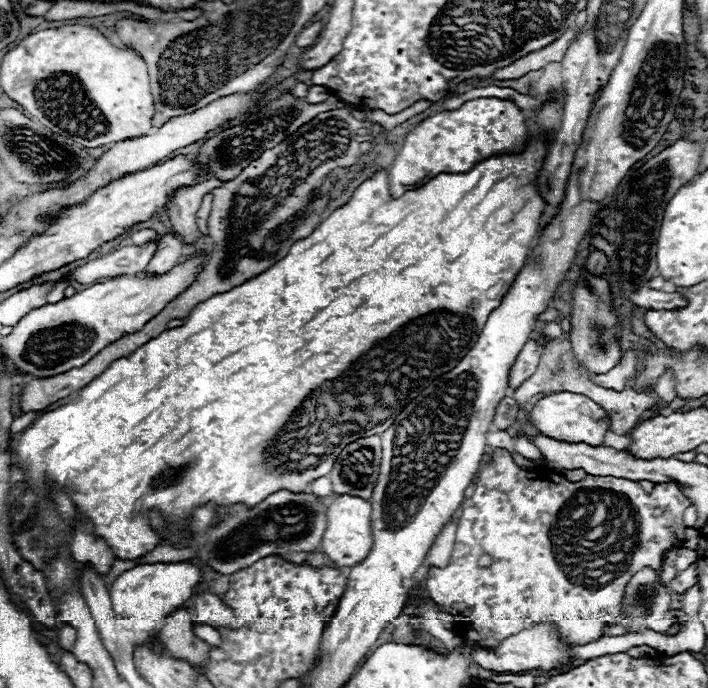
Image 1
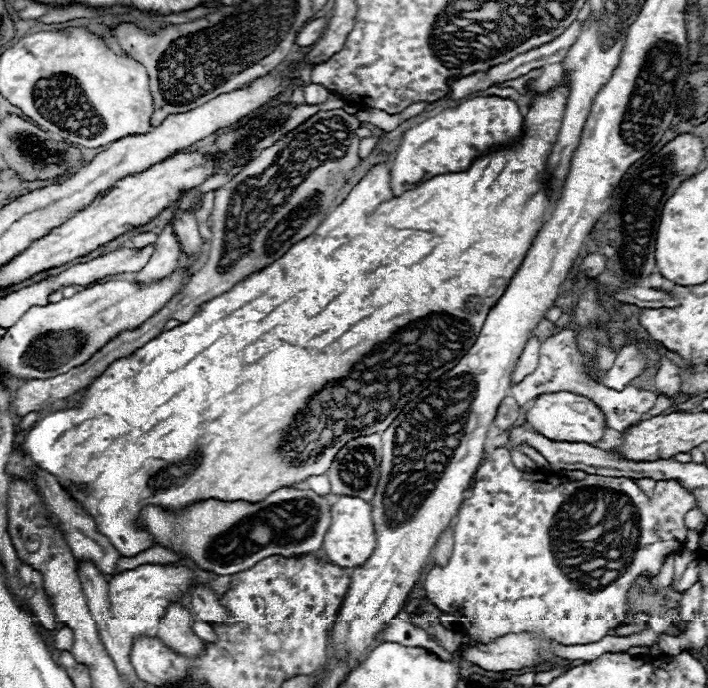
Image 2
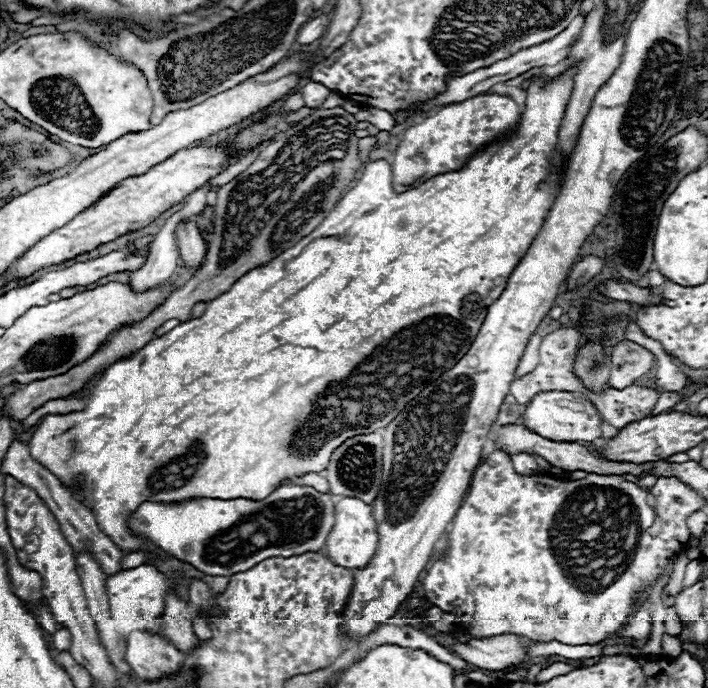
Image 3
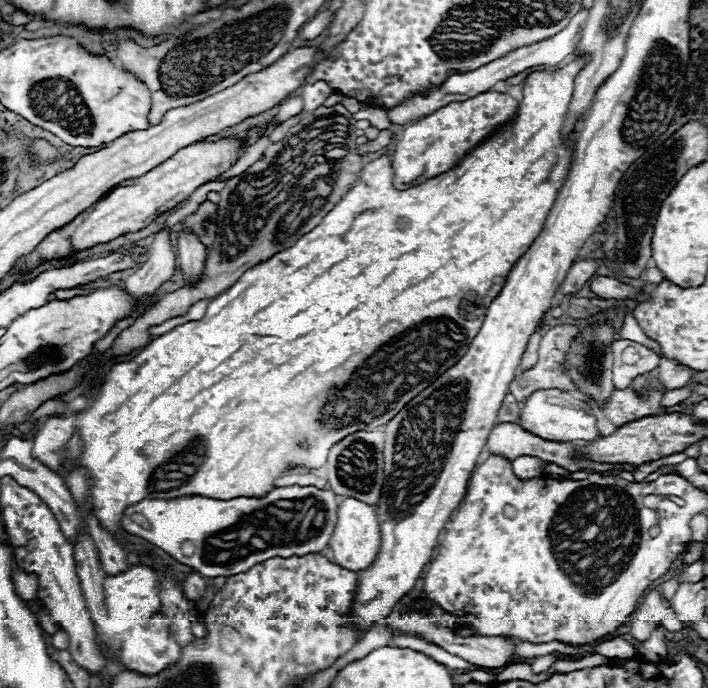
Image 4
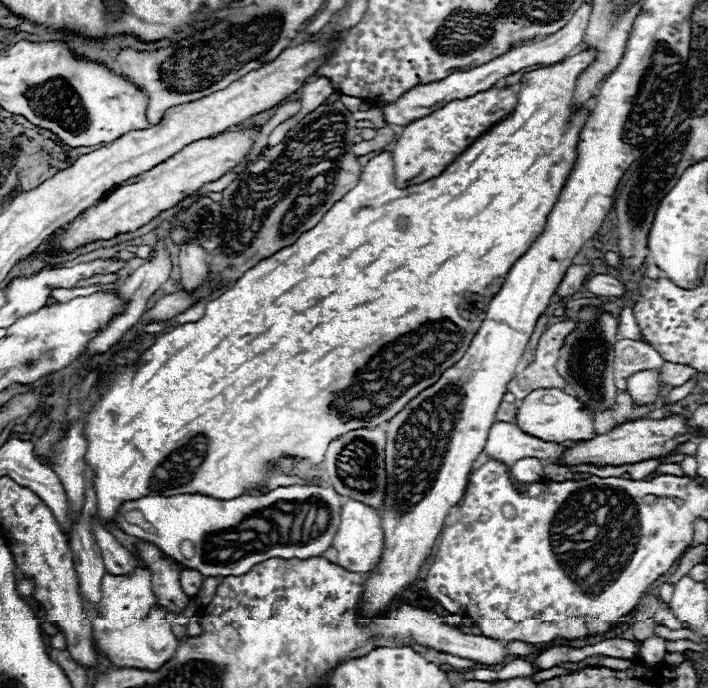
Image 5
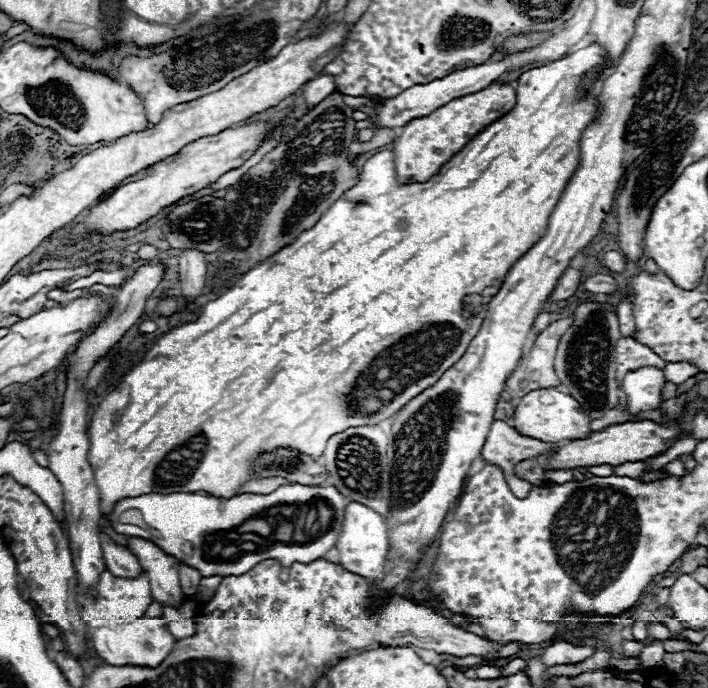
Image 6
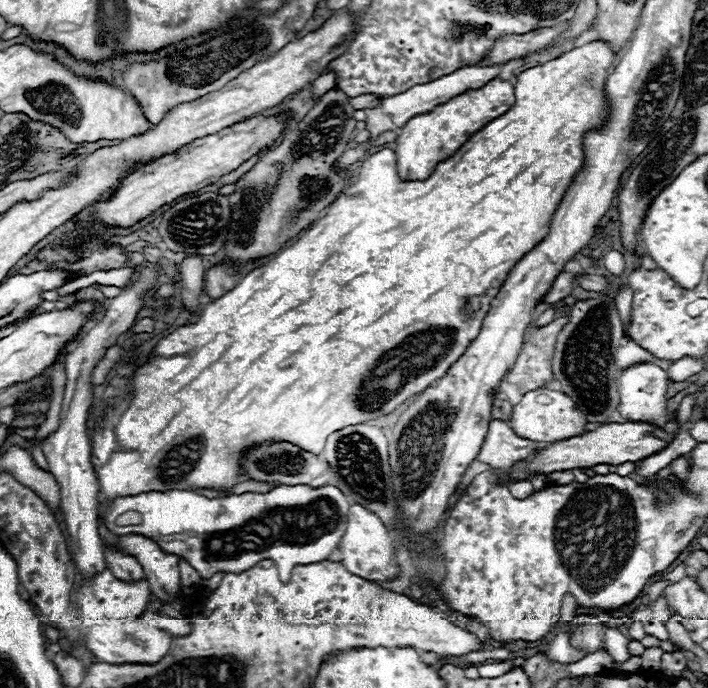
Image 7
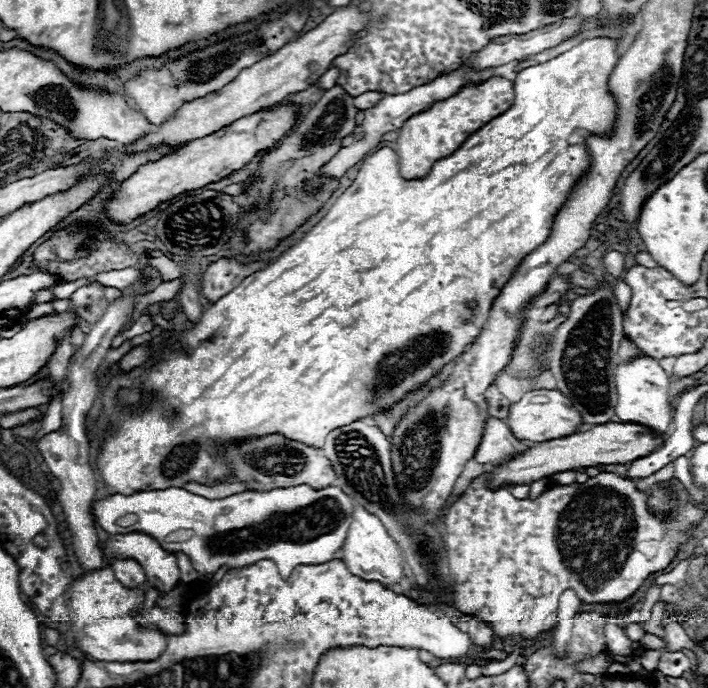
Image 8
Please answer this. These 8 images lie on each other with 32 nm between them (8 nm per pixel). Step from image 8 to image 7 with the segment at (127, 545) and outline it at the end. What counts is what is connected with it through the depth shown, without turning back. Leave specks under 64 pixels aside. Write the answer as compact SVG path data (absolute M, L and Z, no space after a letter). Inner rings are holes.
M128 534L122 536L116 546L122 548L126 554L134 556L142 564L146 580L150 582L150 588L154 590L154 596L160 602L168 602L174 594L180 592L178 558L166 554L154 540Z

